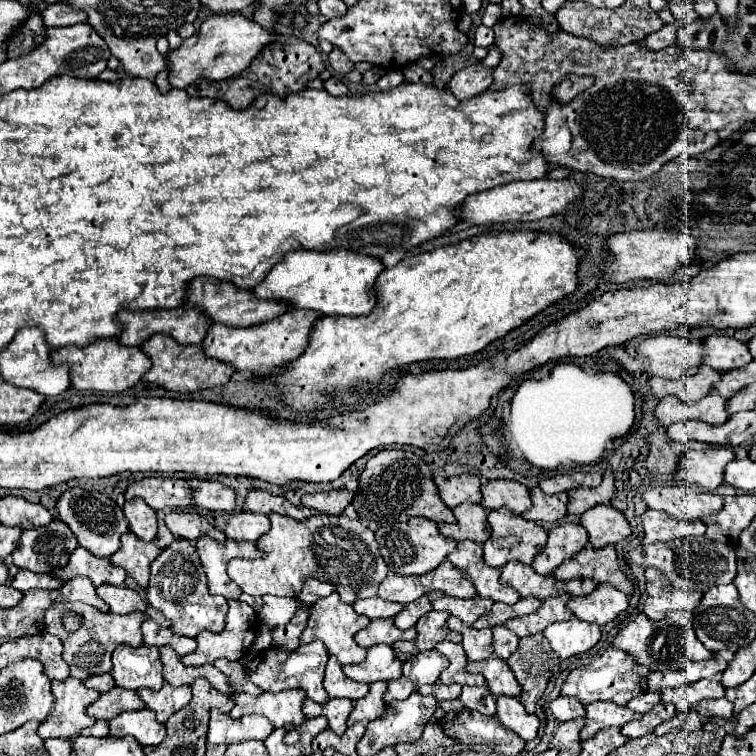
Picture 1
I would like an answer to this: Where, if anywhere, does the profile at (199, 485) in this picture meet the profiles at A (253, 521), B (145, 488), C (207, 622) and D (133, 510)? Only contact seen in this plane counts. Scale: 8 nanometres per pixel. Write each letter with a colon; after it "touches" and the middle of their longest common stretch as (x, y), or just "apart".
A: touches (222, 511)
B: touches (190, 490)
C: apart
D: apart

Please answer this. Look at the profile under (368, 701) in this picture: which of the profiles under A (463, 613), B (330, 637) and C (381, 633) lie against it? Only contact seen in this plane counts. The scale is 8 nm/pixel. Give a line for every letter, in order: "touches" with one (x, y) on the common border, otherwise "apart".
A: apart
B: apart
C: apart

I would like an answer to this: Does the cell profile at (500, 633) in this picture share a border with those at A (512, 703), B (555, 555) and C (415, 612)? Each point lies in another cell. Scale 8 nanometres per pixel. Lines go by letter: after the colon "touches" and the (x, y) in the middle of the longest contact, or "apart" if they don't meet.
A: apart
B: apart
C: apart

